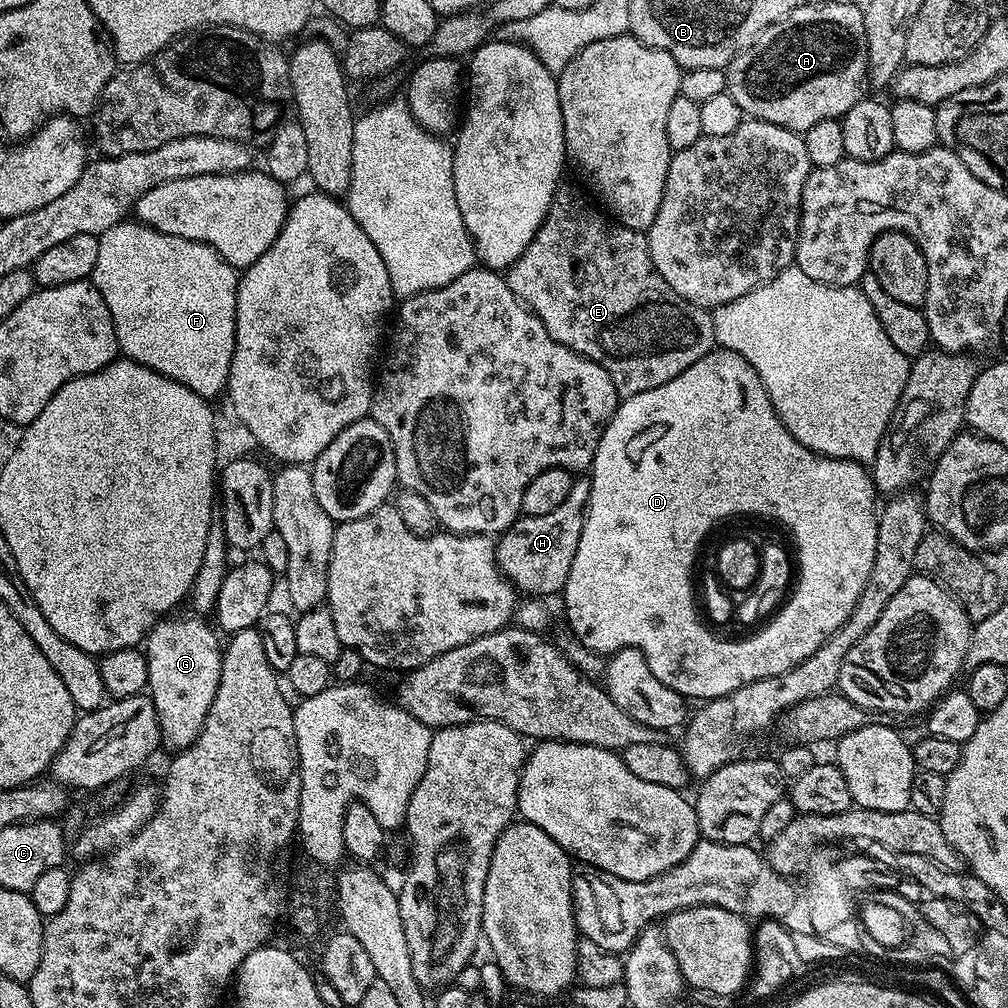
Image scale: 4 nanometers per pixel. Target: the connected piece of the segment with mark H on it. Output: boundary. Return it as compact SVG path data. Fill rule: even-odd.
M577 479L562 506L550 510L550 514L521 515L505 532L499 533L495 541L496 561L517 593L529 592L526 594L532 598L563 593L566 578L570 578L570 566L574 566L574 554L578 554L589 498L589 481Z

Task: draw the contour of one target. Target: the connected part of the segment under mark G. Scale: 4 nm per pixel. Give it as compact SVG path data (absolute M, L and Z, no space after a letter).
M173 615L159 620L148 633L142 648L148 663L146 692L158 714L161 741L169 744L172 750L188 748L198 738L214 702L214 694L218 694L222 674L222 640L219 640L217 629L204 621L207 619L191 615Z

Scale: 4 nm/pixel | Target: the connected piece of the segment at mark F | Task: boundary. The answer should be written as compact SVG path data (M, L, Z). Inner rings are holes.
M121 222L110 230L100 233L98 242L98 266L94 266L91 281L102 294L106 306L112 315L112 321L116 327L116 347L127 359L138 362L174 382L182 382L194 394L205 398L213 398L219 392L223 393L228 386L228 375L232 366L232 359L236 350L236 286L238 283L237 269L230 267L219 254L208 244L199 244L186 238L167 236L153 228L147 228L145 224L132 222L127 228L127 223Z

